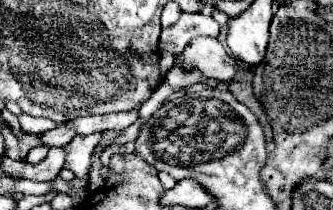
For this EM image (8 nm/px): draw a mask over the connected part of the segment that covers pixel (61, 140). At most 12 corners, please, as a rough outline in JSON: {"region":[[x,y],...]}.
{"region":[[55,128],[41,134],[45,146],[65,146],[75,130]]}

